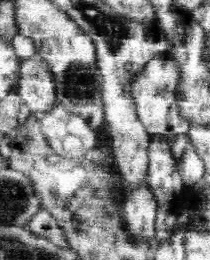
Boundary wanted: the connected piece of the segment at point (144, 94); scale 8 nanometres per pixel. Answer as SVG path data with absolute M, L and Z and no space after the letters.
M166 54L155 55L150 58L143 65L143 68L132 76L128 91L135 103L137 117L151 139L162 136L164 140L170 141L178 134L185 134L191 127L179 115L176 103L178 78L177 63Z

